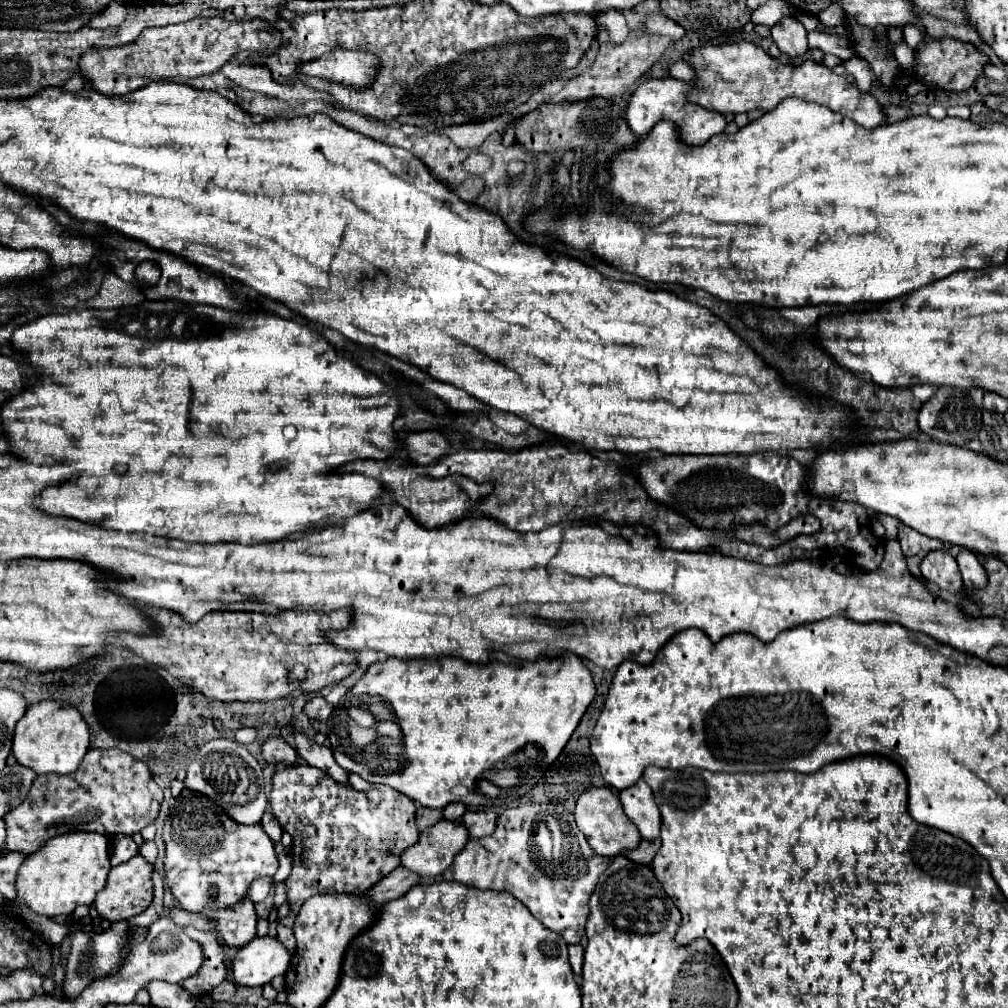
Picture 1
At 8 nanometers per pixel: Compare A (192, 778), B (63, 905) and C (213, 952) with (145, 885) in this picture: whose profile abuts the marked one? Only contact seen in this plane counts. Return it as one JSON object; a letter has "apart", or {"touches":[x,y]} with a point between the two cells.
{"A":"apart","B":{"touches":[103,887]},"C":"apart"}

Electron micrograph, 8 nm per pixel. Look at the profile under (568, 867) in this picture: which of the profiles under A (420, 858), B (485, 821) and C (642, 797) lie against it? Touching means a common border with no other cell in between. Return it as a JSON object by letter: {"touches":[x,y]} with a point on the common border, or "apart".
{"A":{"touches":[455,855]},"B":{"touches":[487,835]},"C":"apart"}

